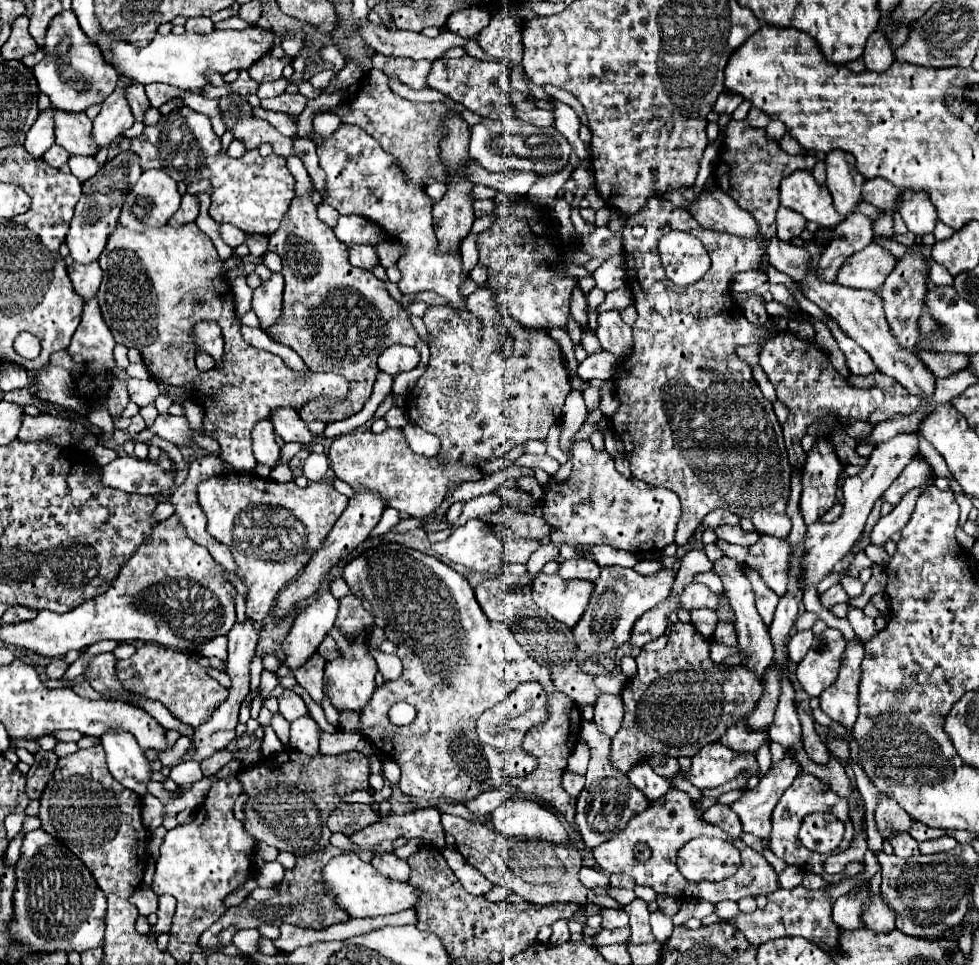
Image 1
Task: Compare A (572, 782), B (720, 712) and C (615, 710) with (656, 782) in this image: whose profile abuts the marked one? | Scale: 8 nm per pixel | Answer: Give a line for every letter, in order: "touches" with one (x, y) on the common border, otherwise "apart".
A: apart
B: touches (636, 764)
C: apart

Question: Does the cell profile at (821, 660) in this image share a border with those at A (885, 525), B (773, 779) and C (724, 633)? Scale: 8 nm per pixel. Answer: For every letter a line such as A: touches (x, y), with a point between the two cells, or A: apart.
A: apart
B: apart
C: apart

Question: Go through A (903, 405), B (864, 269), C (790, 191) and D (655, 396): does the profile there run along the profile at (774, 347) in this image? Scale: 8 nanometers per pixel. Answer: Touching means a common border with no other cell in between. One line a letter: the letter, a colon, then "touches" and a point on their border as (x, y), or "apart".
A: touches (867, 388)
B: apart
C: apart
D: touches (785, 448)

